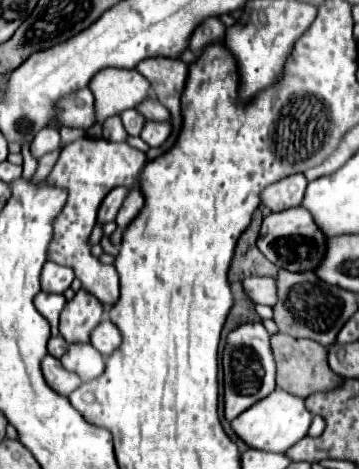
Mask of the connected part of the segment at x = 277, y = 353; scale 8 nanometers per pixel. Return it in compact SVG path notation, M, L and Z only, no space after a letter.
M273 334L271 336L271 350L273 350L273 358L277 364L277 388L299 396L299 398L307 398L313 392L327 392L339 386L341 378L327 366L327 356L325 356L325 348L319 346L317 342L311 340L299 340L299 338L291 338L287 334Z

